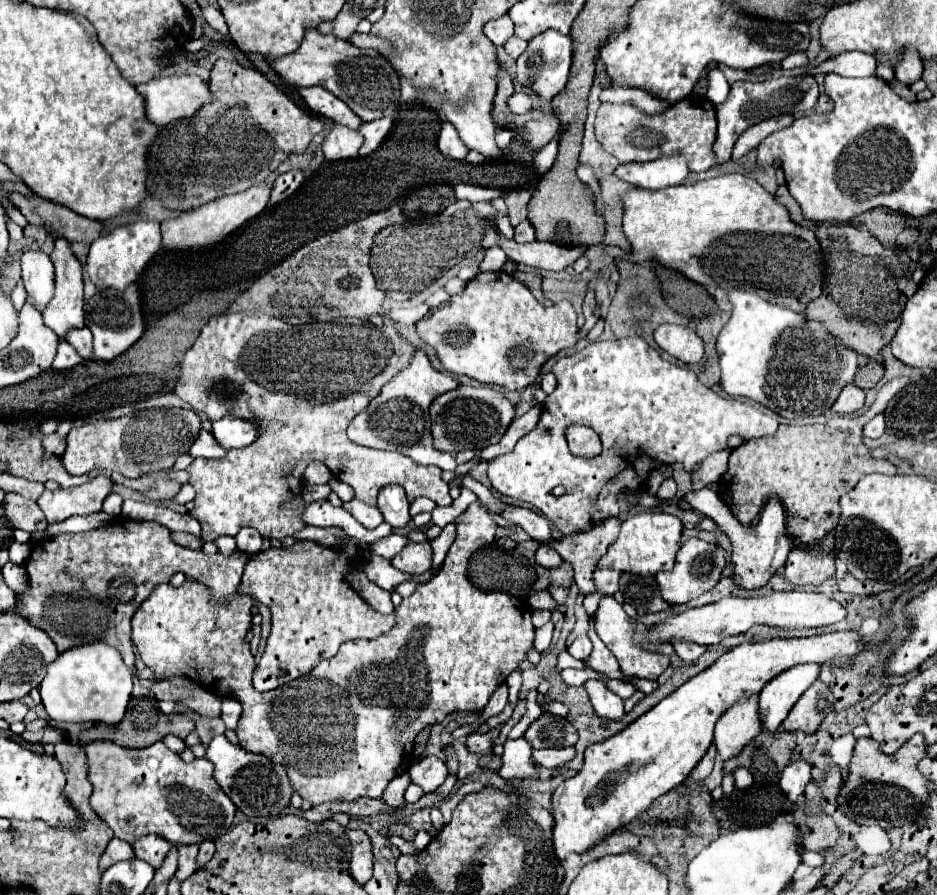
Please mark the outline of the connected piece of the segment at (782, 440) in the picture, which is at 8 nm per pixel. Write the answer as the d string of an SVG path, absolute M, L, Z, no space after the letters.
M894 377L888 383L884 383L876 395L876 401L860 417L844 415L844 417L838 417L824 425L780 425L776 435L772 435L772 437L760 437L760 439L750 439L746 443L742 443L740 447L736 447L730 453L728 471L720 479L720 491L718 491L720 497L724 499L724 503L730 507L730 511L742 525L750 525L754 521L754 517L762 513L766 501L770 497L776 497L784 505L786 523L788 523L788 531L792 537L796 537L804 545L822 539L830 529L834 529L838 525L838 515L840 515L838 499L844 493L848 493L864 473L874 471L874 473L884 473L884 475L896 475L896 471L898 471L896 465L892 465L886 459L872 457L870 449L862 441L862 425L872 419L872 413L882 413L886 409L888 401L908 381L910 381L910 377Z

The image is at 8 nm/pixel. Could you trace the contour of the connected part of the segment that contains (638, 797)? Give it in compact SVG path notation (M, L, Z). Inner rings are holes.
M854 631L848 633L824 633L814 637L794 637L794 639L760 639L752 643L744 643L734 647L732 651L724 653L716 665L710 669L698 673L688 683L678 687L672 695L662 699L658 705L654 705L648 713L638 717L632 725L628 725L622 733L602 741L594 743L586 749L584 767L580 773L576 773L572 779L566 779L558 785L558 789L552 795L552 815L554 815L554 827L552 827L552 841L554 841L554 853L560 863L566 861L568 853L584 853L616 833L620 827L628 825L632 819L642 815L660 795L668 793L670 789L678 787L690 771L698 765L698 761L708 751L712 739L714 739L714 725L718 717L738 699L748 697L752 693L760 693L762 687L774 679L778 673L790 669L798 663L830 663L830 665L846 665L852 661L852 657L862 649L862 637Z

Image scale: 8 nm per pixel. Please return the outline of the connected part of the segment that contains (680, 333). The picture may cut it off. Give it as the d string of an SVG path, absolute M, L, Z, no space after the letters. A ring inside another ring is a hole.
M660 325L654 331L654 341L660 349L682 363L698 363L704 355L702 339L696 331L682 325Z

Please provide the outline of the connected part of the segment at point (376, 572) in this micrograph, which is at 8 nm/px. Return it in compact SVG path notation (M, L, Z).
M372 555L366 563L364 563L364 571L368 575L368 579L372 583L376 583L378 587L386 589L386 591L392 591L396 585L400 585L402 581L408 581L408 579L416 579L418 583L426 583L434 571L426 571L424 575L418 575L418 577L410 577L406 573L400 573L400 571L394 571L392 565L388 565L388 559L384 557L378 557L378 555Z

